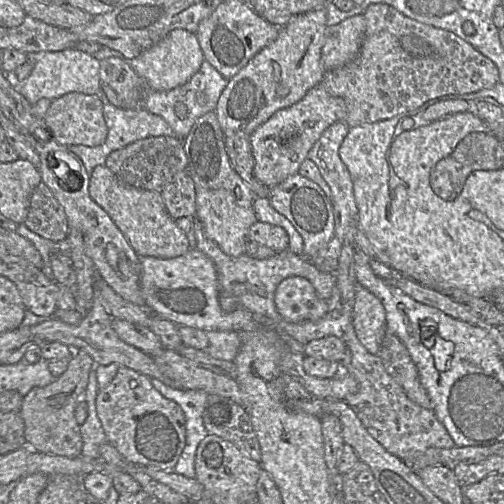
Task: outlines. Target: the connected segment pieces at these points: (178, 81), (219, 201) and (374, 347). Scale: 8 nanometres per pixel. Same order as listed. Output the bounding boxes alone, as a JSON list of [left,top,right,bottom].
[[129,29,204,91],[195,188,258,257],[352,287,386,354]]

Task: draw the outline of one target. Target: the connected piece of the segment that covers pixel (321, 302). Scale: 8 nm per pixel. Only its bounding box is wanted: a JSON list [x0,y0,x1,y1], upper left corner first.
[274,276,328,323]

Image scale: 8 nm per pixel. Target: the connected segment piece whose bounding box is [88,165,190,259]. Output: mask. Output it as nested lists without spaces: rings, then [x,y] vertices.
[[[105,165],[96,166],[89,174],[90,197],[109,215],[139,257],[175,258],[189,249],[184,231],[166,210],[160,193],[125,184]]]

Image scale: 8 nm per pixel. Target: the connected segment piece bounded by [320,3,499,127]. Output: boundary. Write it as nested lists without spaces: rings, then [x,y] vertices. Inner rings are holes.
[[[386,4],[369,5],[363,16],[366,30],[357,57],[342,67],[325,71],[320,83],[330,95],[344,100],[347,115],[343,122],[348,127],[390,119],[440,96],[470,94],[499,83],[496,65],[452,32],[408,18]]]

